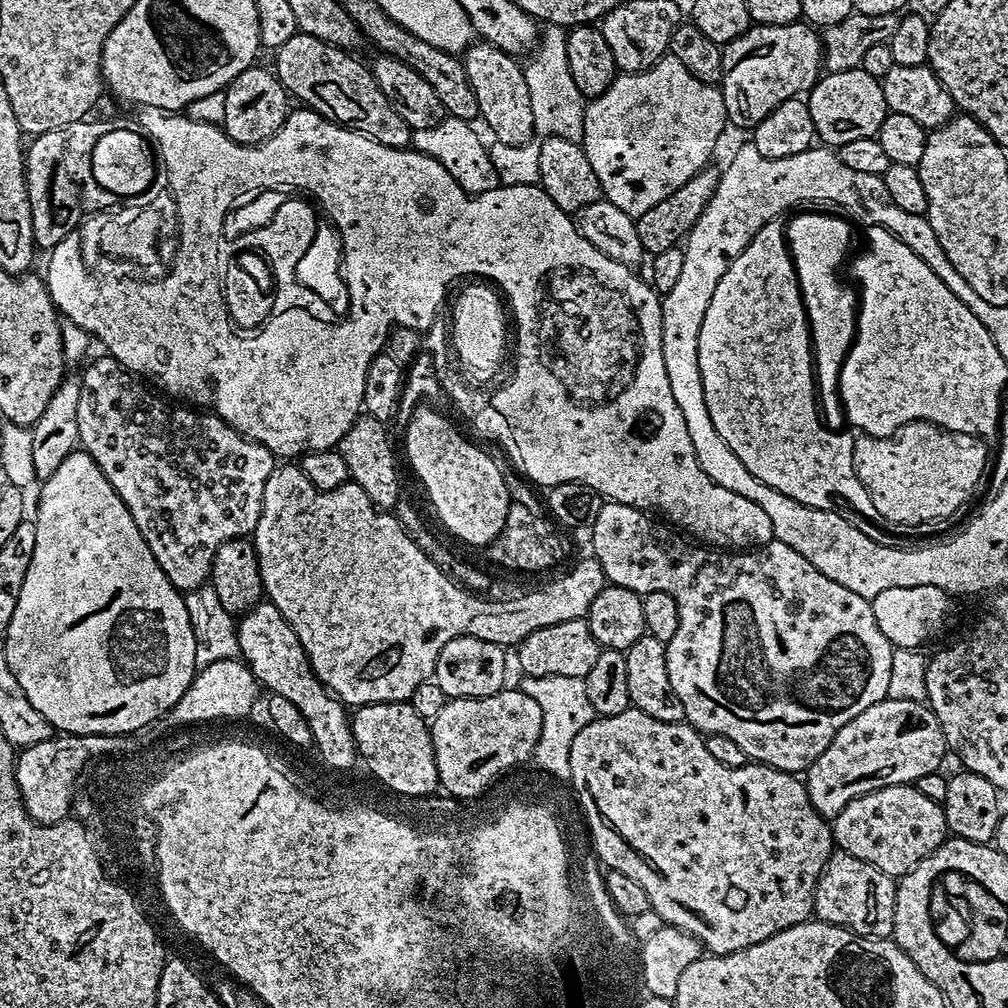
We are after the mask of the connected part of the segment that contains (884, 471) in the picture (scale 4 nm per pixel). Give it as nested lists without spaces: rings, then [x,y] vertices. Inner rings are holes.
[[[924,419],[903,424],[889,436],[872,436],[861,433],[851,441],[852,465],[858,482],[866,487],[867,494],[878,514],[898,525],[934,524],[950,517],[975,490],[984,470],[987,471],[987,444],[981,437],[948,432]]]

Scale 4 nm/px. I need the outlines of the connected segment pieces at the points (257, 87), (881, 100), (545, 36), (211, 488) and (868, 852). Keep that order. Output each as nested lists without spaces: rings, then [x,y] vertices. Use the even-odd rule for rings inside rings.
[[[253,66],[242,70],[238,78],[229,82],[223,91],[225,116],[222,121],[224,133],[233,138],[242,138],[242,144],[261,144],[275,136],[279,128],[284,126],[290,111],[290,94],[282,86],[275,71],[268,72],[261,66]]]
[[[860,68],[821,75],[807,93],[806,101],[810,118],[814,118],[817,137],[828,146],[854,142],[854,138],[876,136],[889,113],[880,80]]]
[[[559,26],[543,29],[538,47],[531,53],[529,64],[523,65],[526,86],[530,86],[530,106],[534,106],[534,126],[541,137],[557,136],[577,142],[584,139],[586,97],[579,92],[571,77],[567,61],[568,32]]]
[[[100,354],[100,357],[85,370],[84,376],[81,375],[79,377],[81,384],[81,394],[78,401],[79,447],[91,454],[94,462],[98,462],[102,474],[110,482],[110,486],[114,486],[117,496],[122,498],[126,511],[132,515],[134,527],[142,534],[146,546],[150,546],[150,554],[154,554],[157,568],[162,569],[164,576],[170,578],[170,582],[175,588],[180,589],[181,593],[185,594],[206,584],[212,570],[214,554],[218,550],[218,546],[222,546],[222,542],[228,542],[239,536],[248,538],[255,533],[258,526],[258,518],[262,514],[262,498],[266,490],[266,478],[270,478],[272,469],[277,467],[278,460],[266,446],[256,444],[253,440],[243,436],[242,433],[236,432],[229,424],[227,426],[214,424],[214,414],[208,420],[206,418],[198,418],[198,410],[192,406],[190,406],[190,414],[184,414],[184,416],[178,414],[178,416],[174,416],[174,420],[172,420],[174,426],[172,428],[166,428],[162,436],[156,436],[156,434],[150,436],[148,434],[148,424],[144,422],[144,416],[140,412],[136,414],[136,400],[132,400],[132,390],[130,390],[130,382],[128,382],[132,376],[133,373],[123,368],[114,357],[107,354]],[[176,428],[180,428],[180,432],[182,432],[182,436],[178,436],[178,438],[174,438],[170,434]]]
[[[915,783],[886,786],[854,798],[854,802],[850,802],[835,816],[834,833],[835,847],[839,851],[850,854],[854,858],[868,860],[870,866],[878,866],[882,874],[893,878],[907,874],[914,865],[922,862],[922,858],[938,850],[938,846],[942,846],[950,836],[943,804],[926,798],[926,794],[922,794],[922,790],[918,790]]]

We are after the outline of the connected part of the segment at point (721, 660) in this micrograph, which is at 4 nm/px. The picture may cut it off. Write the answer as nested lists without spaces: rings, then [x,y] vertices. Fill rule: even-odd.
[[[615,502],[601,503],[598,518],[594,518],[590,526],[591,532],[591,555],[602,566],[607,583],[626,586],[626,590],[641,594],[665,592],[678,602],[678,630],[666,645],[666,670],[670,674],[670,686],[674,686],[674,694],[678,694],[678,702],[682,702],[684,720],[705,737],[722,734],[722,738],[730,738],[735,742],[749,761],[767,764],[778,771],[800,774],[816,761],[818,754],[822,754],[822,750],[826,750],[830,742],[834,742],[834,734],[838,734],[838,730],[842,730],[842,726],[850,722],[850,718],[858,718],[862,710],[887,697],[890,658],[894,646],[886,638],[886,634],[882,634],[878,618],[874,618],[871,600],[854,594],[854,590],[846,590],[846,586],[838,586],[838,582],[814,570],[814,566],[810,566],[810,562],[806,562],[806,558],[802,558],[798,550],[790,550],[786,542],[774,538],[770,543],[751,550],[713,550],[693,542],[687,535],[673,530],[667,523],[653,518],[641,508]]]

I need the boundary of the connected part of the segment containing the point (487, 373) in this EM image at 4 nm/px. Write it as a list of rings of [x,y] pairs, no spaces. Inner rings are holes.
[[[470,282],[458,294],[450,317],[451,349],[456,358],[464,358],[466,365],[474,372],[476,378],[493,381],[502,366],[506,352],[506,306],[497,289],[484,282]]]

